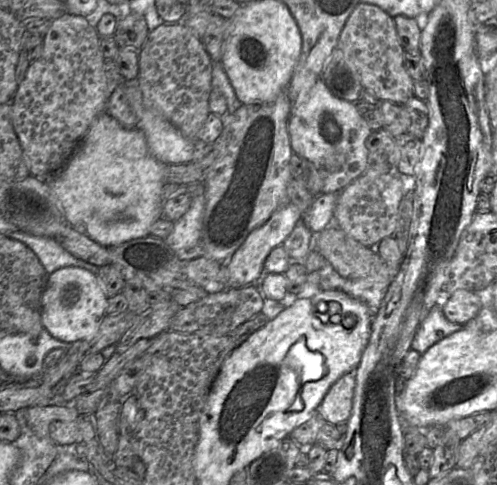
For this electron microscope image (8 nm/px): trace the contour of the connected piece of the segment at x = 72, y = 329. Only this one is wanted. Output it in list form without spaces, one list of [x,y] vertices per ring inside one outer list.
[[[64,267],[47,276],[41,299],[43,327],[56,339],[74,343],[94,336],[107,314],[108,297],[94,274],[80,267]]]

